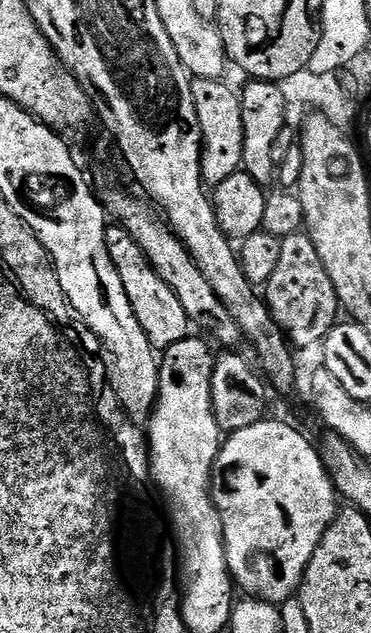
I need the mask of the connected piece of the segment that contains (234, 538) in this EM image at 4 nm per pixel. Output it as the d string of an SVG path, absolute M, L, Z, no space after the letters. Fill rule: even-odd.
M265 419L255 421L250 427L239 429L236 433L231 434L221 444L220 454L216 459L215 470L212 474L212 504L216 506L220 513L220 521L224 525L224 554L228 560L228 572L231 573L233 582L245 589L245 594L253 598L261 598L267 602L283 603L291 598L300 588L300 583L304 579L304 573L308 569L310 559L318 547L318 543L324 537L324 532L336 520L338 512L338 492L333 484L329 472L320 472L322 466L317 465L316 458L312 456L312 449L308 449L295 433L288 432L288 423L280 428L280 419Z

